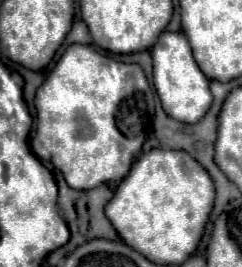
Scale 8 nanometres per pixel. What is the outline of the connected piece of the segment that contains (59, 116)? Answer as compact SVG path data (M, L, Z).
M72 44L66 48L62 58L56 62L52 74L44 80L44 84L36 92L36 135L31 140L33 153L41 160L41 156L51 156L54 168L64 176L70 188L74 190L90 190L104 182L120 182L134 158L142 151L145 142L144 132L148 128L148 112L146 112L146 92L150 92L148 80L138 64L124 64L110 56L98 54L92 46Z

